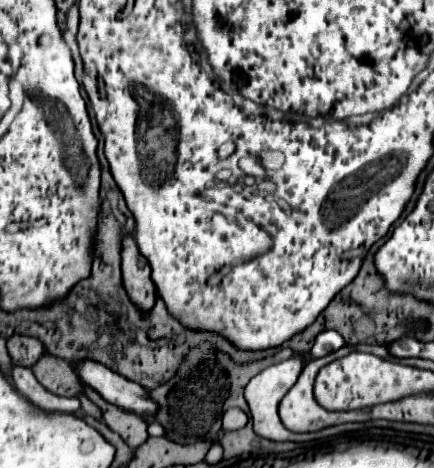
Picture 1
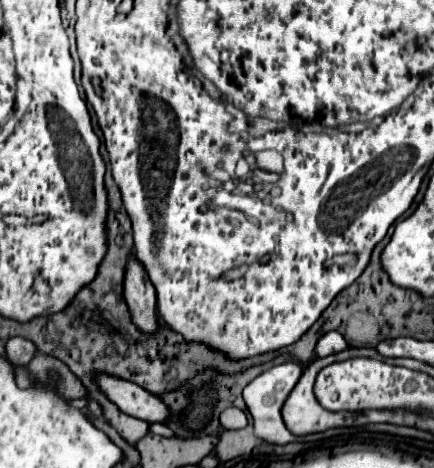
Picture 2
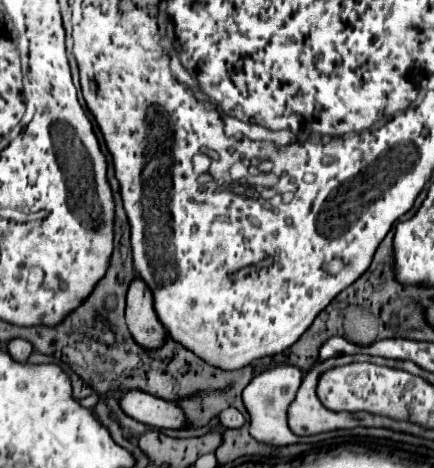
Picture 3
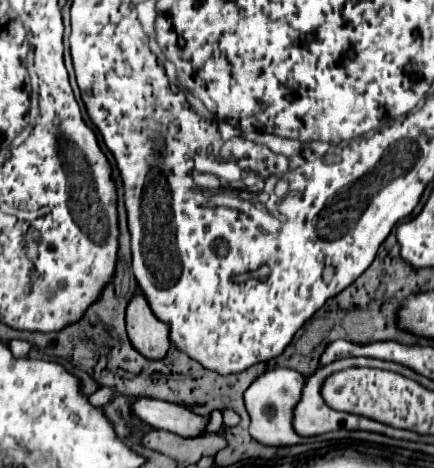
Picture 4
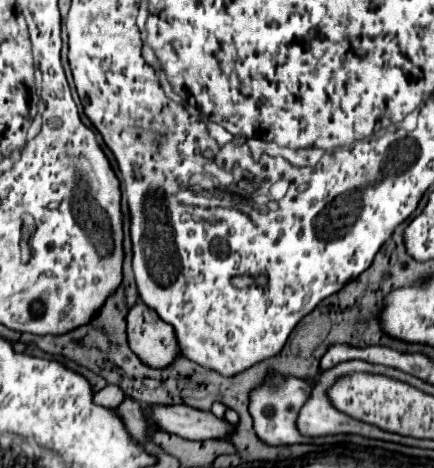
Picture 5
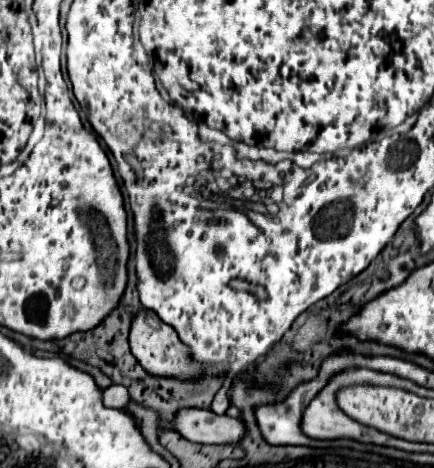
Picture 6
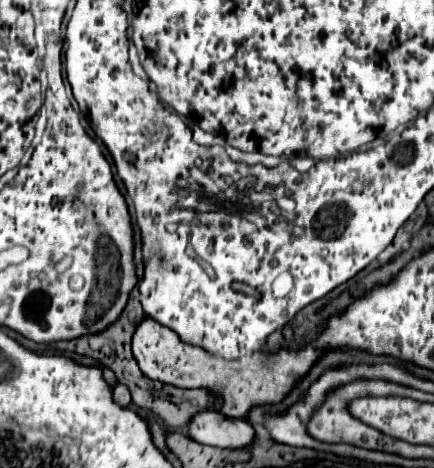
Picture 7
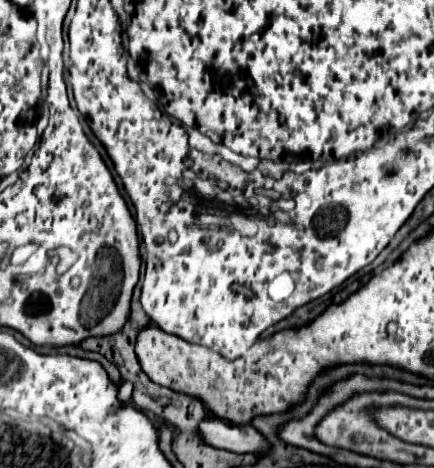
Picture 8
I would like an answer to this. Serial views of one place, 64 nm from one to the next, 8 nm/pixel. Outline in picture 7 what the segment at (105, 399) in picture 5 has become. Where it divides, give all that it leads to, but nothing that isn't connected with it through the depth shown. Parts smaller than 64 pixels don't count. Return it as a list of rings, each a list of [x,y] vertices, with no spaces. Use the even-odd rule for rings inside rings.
[[[126,386],[114,388],[114,390],[112,390],[112,398],[116,400],[116,404],[118,404],[118,406],[124,406],[124,408],[126,408],[126,406],[130,406],[130,402],[132,402],[132,400],[130,400],[130,392],[128,392],[128,388],[126,388]]]

